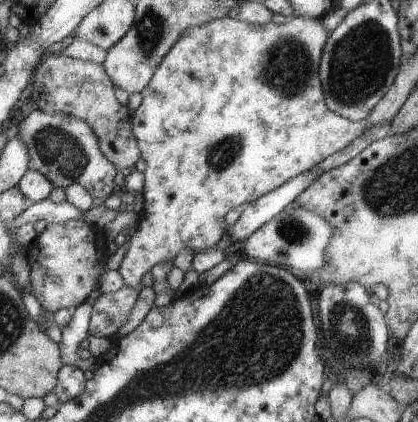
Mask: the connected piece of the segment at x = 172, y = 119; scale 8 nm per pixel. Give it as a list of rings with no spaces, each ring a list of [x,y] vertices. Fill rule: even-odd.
[[[225,16],[199,27],[193,27],[192,30],[185,31],[183,35],[180,35],[176,45],[165,55],[160,66],[156,68],[151,82],[140,92],[143,97],[141,105],[133,110],[133,136],[136,137],[139,145],[140,159],[145,161],[145,169],[142,172],[144,181],[141,194],[143,208],[138,213],[135,232],[129,239],[129,249],[127,249],[121,265],[116,270],[121,275],[124,285],[135,289],[139,293],[143,289],[140,287],[141,277],[147,274],[154,265],[174,259],[177,253],[185,248],[193,253],[213,249],[215,243],[226,233],[223,215],[229,209],[233,209],[237,205],[252,203],[261,195],[288,182],[295,175],[313,168],[330,155],[345,148],[369,128],[369,123],[365,121],[365,118],[353,122],[337,116],[335,112],[329,111],[325,106],[317,73],[323,43],[329,37],[329,33],[330,31],[327,31],[321,25],[320,19],[305,18],[304,16],[287,17],[286,23],[282,25],[272,22],[265,23],[265,25],[252,25]]]

